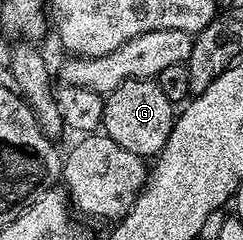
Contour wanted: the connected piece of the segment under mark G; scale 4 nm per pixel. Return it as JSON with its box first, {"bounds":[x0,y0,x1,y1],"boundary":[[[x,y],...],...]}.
{"bounds":[101,79,175,156],"boundary":[[[128,79],[105,95],[101,129],[112,140],[116,140],[120,148],[128,148],[128,152],[157,156],[166,147],[175,117],[175,103],[170,102],[168,96],[164,96],[164,92],[160,92],[155,79]]]}

